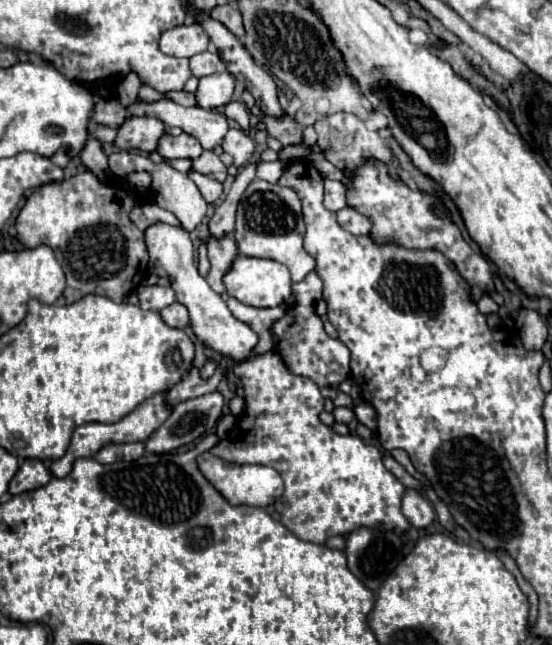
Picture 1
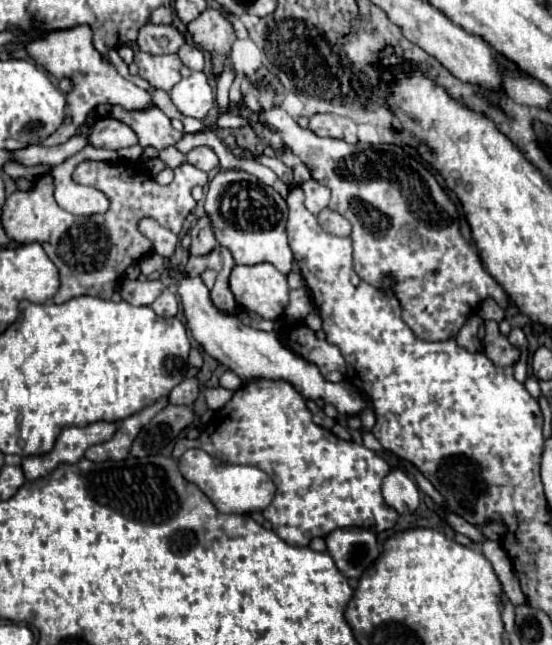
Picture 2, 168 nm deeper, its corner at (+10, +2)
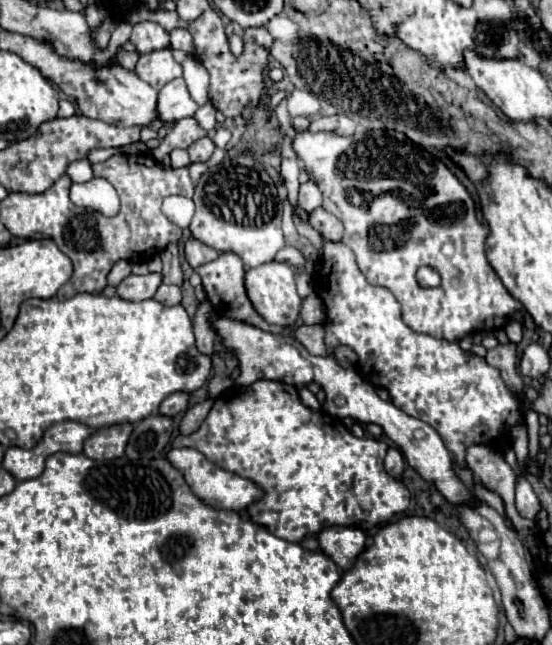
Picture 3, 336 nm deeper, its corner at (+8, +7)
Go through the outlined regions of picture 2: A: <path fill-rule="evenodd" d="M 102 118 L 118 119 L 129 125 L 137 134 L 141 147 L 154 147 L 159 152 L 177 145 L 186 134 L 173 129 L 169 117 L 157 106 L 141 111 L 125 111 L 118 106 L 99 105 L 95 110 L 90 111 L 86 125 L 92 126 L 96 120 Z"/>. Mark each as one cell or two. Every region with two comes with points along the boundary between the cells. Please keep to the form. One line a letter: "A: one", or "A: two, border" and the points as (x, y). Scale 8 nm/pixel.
A: one

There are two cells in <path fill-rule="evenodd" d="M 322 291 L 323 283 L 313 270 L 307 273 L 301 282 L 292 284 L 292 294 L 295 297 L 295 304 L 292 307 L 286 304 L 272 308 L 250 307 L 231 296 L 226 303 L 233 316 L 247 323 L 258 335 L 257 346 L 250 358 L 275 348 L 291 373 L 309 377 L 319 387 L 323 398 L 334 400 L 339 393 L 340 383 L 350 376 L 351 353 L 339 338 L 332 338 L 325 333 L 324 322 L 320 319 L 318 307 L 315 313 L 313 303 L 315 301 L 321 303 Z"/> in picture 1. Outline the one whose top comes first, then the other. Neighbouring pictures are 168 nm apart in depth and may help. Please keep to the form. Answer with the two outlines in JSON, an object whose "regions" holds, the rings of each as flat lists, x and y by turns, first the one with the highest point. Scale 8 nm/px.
{"regions":[[[315,270,307,273,307,276,304,277,301,282,292,284,292,294,295,297,295,304,292,307,287,307,283,318,273,327,273,344,275,344,275,351,279,353,281,360,285,363,287,369,289,369,291,373,303,377,309,377,309,379,312,379,317,387,319,387,319,392,323,395,323,398,334,400,334,397,339,393,340,383,350,376,351,353,347,346,345,346,342,341,339,341,339,338,332,338,325,333,323,327,324,322,320,319,318,307,317,312,315,313,313,303,315,303,315,301,321,303,322,291,323,283,319,276,317,276,317,273,315,273]],[[231,296,226,303,233,316,247,323,258,335,257,346,252,351,250,358,274,349,273,327,283,318,288,307,286,304,272,308,250,307]]]}

